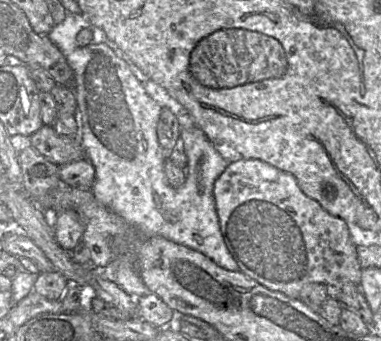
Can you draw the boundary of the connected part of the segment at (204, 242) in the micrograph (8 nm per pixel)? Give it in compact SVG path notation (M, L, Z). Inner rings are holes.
M110 41L108 44L90 43L86 46L77 46L66 57L68 65L74 72L73 92L82 120L81 146L85 159L89 160L95 169L95 179L91 186L95 198L121 216L143 236L161 236L202 253L226 270L239 271L224 242L216 212L214 183L230 163L219 154L215 144L191 118L179 114L180 137L188 160L187 177L180 188L171 187L164 173L165 157L157 137L157 124L162 108L148 95L143 84L132 72L130 62L120 53L119 48Z

